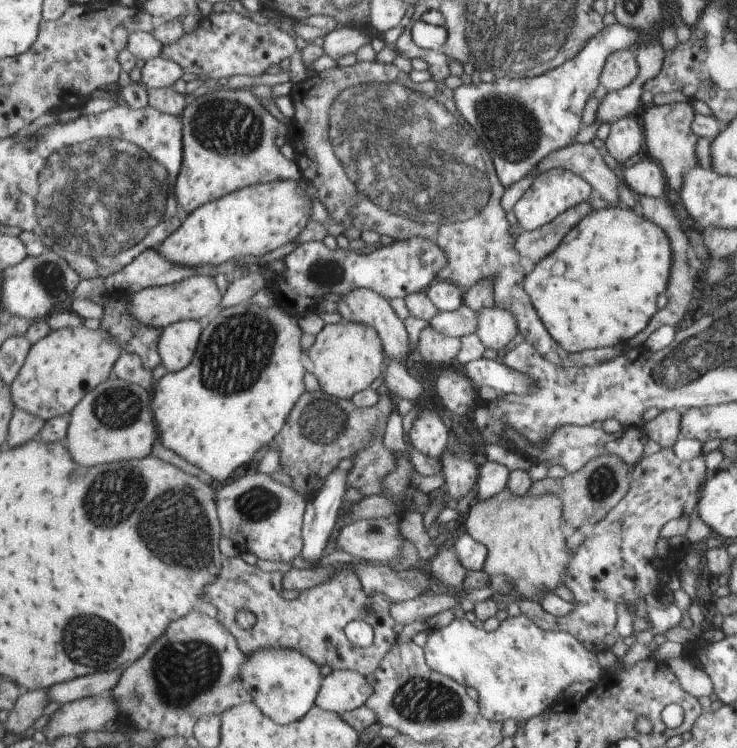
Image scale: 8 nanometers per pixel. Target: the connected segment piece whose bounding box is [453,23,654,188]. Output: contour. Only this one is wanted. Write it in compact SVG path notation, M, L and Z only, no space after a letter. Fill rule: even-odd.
M620 23L614 24L603 28L589 40L582 52L562 66L556 67L552 72L533 77L498 77L494 82L485 83L481 81L477 85L462 83L461 86L453 90L454 102L458 112L478 132L478 138L487 148L498 178L503 182L505 188L518 182L520 178L524 178L526 172L536 168L538 162L541 162L545 156L572 144L572 140L578 134L580 124L582 124L582 112L584 112L586 100L598 88L598 76L605 68L606 59L613 52L622 49L635 50L640 45L649 43L649 40L653 38L644 33L641 28L626 27Z

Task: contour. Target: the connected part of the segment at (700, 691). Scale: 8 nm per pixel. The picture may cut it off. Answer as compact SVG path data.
M682 657L671 658L666 661L673 668L673 672L677 675L678 680L685 687L687 693L700 698L700 696L713 697L713 682L711 678L700 668L692 666Z

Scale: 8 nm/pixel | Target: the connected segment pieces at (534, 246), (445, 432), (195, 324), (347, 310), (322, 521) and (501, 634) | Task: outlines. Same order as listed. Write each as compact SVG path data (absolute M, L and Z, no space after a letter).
M590 201L577 204L569 208L560 218L544 227L533 231L524 231L516 236L515 247L522 257L526 270L542 260L545 256L553 253L563 241L563 237L572 230L588 213L592 212Z
M418 404L419 415L409 431L411 446L418 452L439 459L445 452L452 434L434 409Z
M198 319L180 321L164 329L159 348L168 372L184 370L198 352L204 326Z
M353 288L347 295L342 295L337 302L337 312L344 320L366 323L373 326L385 342L386 356L395 361L406 361L408 357L408 332L396 312L390 308L390 302L380 293L365 288Z
M343 458L332 474L324 482L321 490L309 502L305 514L302 536L305 539L305 550L301 555L308 562L316 562L330 542L336 520L339 518L341 504L347 490L347 478L353 467L351 458Z
M466 617L454 619L448 626L430 632L426 645L425 660L431 669L457 680L466 687L472 686L479 692L481 712L491 721L532 719L542 714L557 702L557 696L574 682L598 682L602 668L596 660L596 654L588 651L577 639L565 631L545 631L528 617L508 617L502 621L497 630L485 631L470 623Z

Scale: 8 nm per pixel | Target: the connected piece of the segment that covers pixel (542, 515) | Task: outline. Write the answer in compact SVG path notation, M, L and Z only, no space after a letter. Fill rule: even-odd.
M504 487L499 493L481 501L475 501L468 512L461 520L464 532L468 533L479 543L485 544L488 549L488 556L483 568L490 576L504 576L512 580L534 580L536 590L534 594L542 591L552 591L562 584L562 577L565 575L565 568L568 567L568 558L572 551L566 546L566 538L562 532L562 499L555 494L548 493L542 496L515 495L508 487Z

